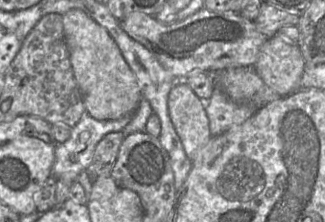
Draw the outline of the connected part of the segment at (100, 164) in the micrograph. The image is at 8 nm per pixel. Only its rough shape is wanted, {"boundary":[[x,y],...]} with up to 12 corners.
{"boundary":[[110,132],[97,144],[86,172],[109,177],[125,135]]}

